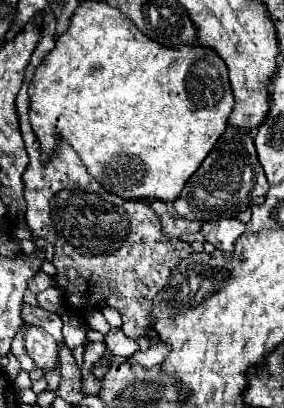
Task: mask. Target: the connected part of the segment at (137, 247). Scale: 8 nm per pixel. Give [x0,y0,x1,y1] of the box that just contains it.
[16,83,192,337]

